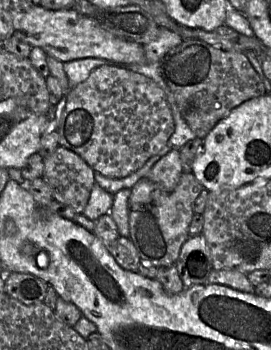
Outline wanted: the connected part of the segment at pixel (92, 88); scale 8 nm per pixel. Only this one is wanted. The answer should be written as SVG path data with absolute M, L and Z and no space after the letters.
M104 65L96 68L89 77L67 93L67 102L59 121L59 145L78 154L95 172L109 178L124 178L141 168L146 161L161 151L174 132L175 124L164 91L150 78L133 72L123 65Z

